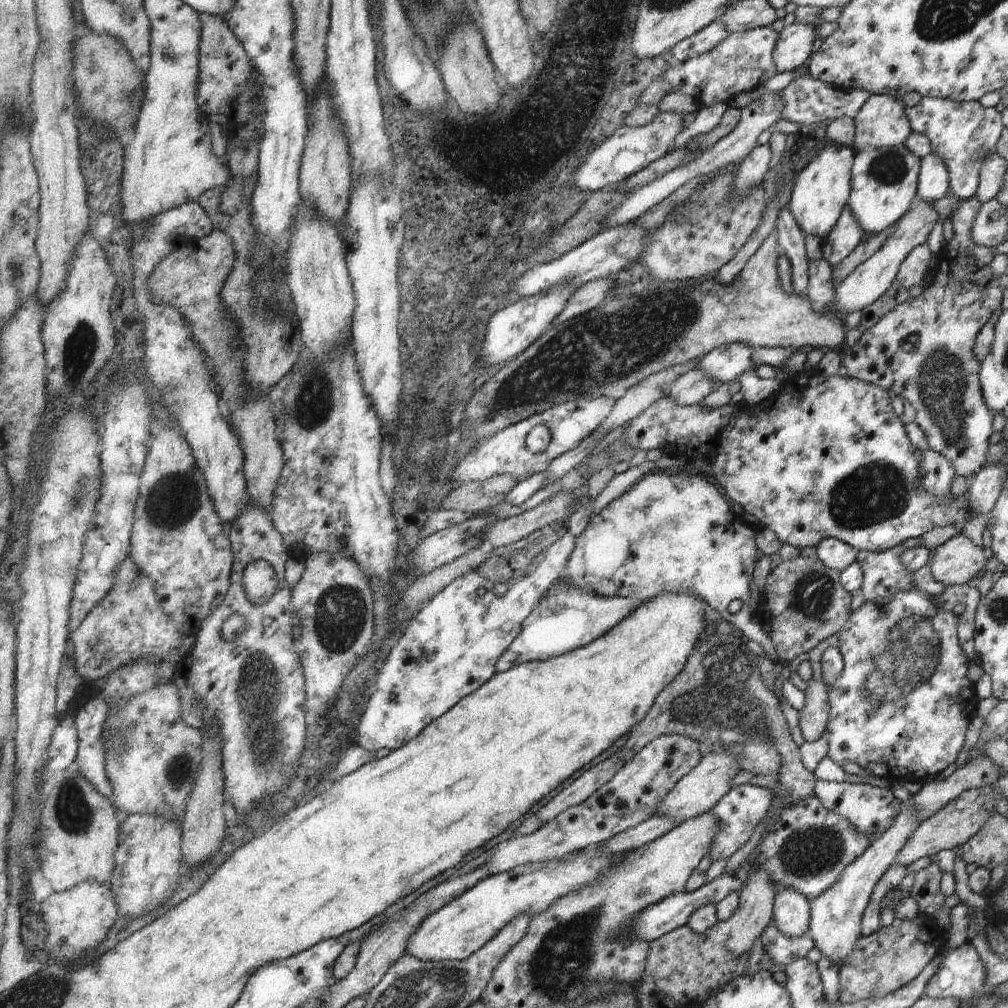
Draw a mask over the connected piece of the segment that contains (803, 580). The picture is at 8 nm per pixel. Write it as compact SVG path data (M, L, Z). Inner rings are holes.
M801 555L781 561L769 571L761 597L755 609L756 618L761 622L773 644L778 662L783 665L791 662L799 654L813 650L818 642L823 642L829 636L837 634L849 616L849 602L851 602L850 593L841 588L837 571L823 566L815 556L805 558Z

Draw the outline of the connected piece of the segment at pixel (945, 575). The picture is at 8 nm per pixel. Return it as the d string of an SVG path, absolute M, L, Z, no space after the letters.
M958 534L940 544L929 562L931 578L943 585L965 585L980 577L988 551L975 546L965 535Z

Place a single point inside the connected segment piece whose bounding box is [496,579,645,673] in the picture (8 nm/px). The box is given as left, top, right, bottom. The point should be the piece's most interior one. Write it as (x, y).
(569, 617)

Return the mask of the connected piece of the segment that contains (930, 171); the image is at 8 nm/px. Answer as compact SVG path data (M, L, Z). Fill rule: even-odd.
M933 152L920 159L917 175L916 200L935 202L948 193L948 170L943 160Z

